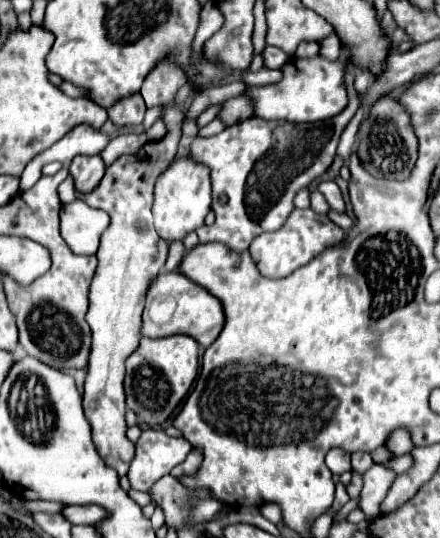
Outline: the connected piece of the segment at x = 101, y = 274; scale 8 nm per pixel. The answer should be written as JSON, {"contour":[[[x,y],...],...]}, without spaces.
{"contour":[[[186,83],[176,101],[172,105],[168,105],[166,115],[164,115],[164,123],[168,125],[168,135],[160,141],[152,141],[146,143],[138,155],[130,155],[130,157],[120,157],[116,163],[112,163],[106,169],[104,179],[100,181],[100,185],[92,191],[86,193],[84,199],[88,205],[102,209],[110,215],[110,225],[108,229],[102,233],[100,239],[100,249],[96,253],[98,257],[98,269],[96,275],[92,279],[92,287],[90,287],[90,309],[86,313],[86,321],[92,329],[92,351],[90,351],[90,359],[88,359],[88,369],[86,369],[86,381],[84,381],[84,415],[92,425],[92,439],[98,447],[100,457],[106,461],[108,467],[116,469],[118,475],[126,475],[128,471],[128,461],[132,461],[132,453],[134,453],[134,445],[126,439],[126,421],[124,421],[124,389],[122,389],[122,381],[124,381],[124,361],[128,359],[128,355],[132,355],[140,343],[140,327],[142,327],[142,311],[144,311],[144,303],[146,303],[146,293],[150,283],[156,279],[156,275],[160,273],[160,269],[166,263],[168,257],[168,243],[160,241],[160,237],[156,237],[156,229],[152,229],[152,193],[154,193],[154,183],[158,179],[160,173],[164,173],[168,169],[168,165],[174,161],[176,155],[176,147],[180,141],[180,129],[182,129],[182,111],[180,105],[194,93],[192,83]]]}

